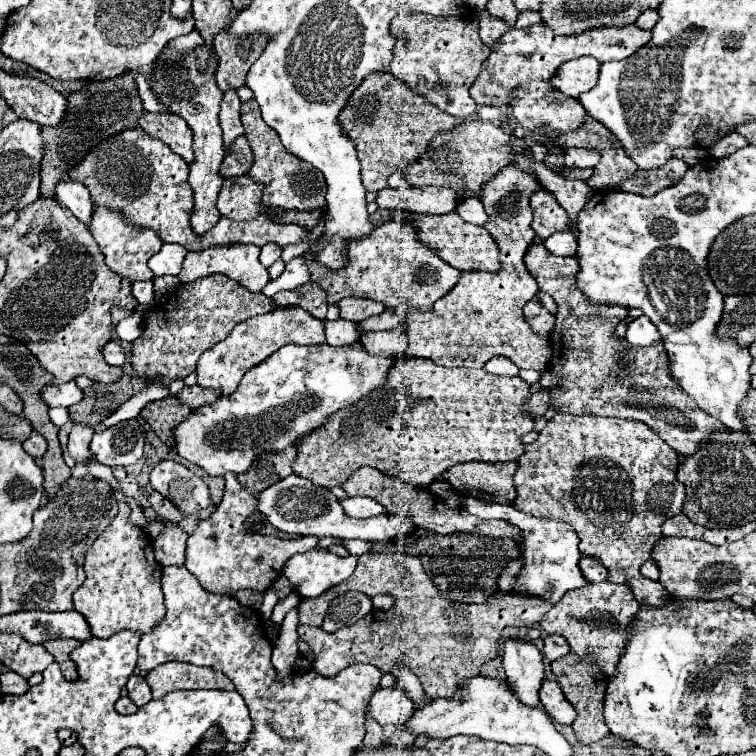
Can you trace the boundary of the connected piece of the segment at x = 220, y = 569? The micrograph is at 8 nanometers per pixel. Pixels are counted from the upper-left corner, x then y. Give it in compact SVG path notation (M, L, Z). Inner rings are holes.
M225 473L225 491L219 507L211 517L197 521L195 531L187 539L185 567L197 577L201 587L209 593L227 595L237 589L267 591L269 585L283 573L283 565L295 553L309 551L317 545L317 537L279 539L245 529L245 519L257 511L257 499L235 479L233 473Z

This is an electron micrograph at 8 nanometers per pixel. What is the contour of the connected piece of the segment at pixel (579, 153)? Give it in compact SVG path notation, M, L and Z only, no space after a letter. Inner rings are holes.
M567 149L565 151L565 167L567 169L585 169L585 167L595 167L599 163L601 155L597 151L589 151L589 149Z

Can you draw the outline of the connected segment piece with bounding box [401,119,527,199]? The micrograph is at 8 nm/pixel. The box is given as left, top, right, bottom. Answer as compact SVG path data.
M465 119L457 127L449 131L441 131L441 135L435 137L433 143L429 143L429 149L411 165L405 165L401 171L407 177L409 185L413 187L425 187L425 185L439 185L453 189L461 199L467 197L479 197L483 185L493 179L493 175L509 165L511 151L525 153L527 143L525 139L511 137L501 131L501 127L493 125L491 121L481 119Z

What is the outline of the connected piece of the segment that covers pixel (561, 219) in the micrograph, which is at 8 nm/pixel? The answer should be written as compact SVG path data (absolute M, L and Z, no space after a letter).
M539 191L533 193L533 197L529 197L531 201L531 209L533 209L533 231L537 233L537 237L547 239L549 235L557 233L557 231L567 231L569 229L569 217L567 211L555 201L555 197L549 191Z

